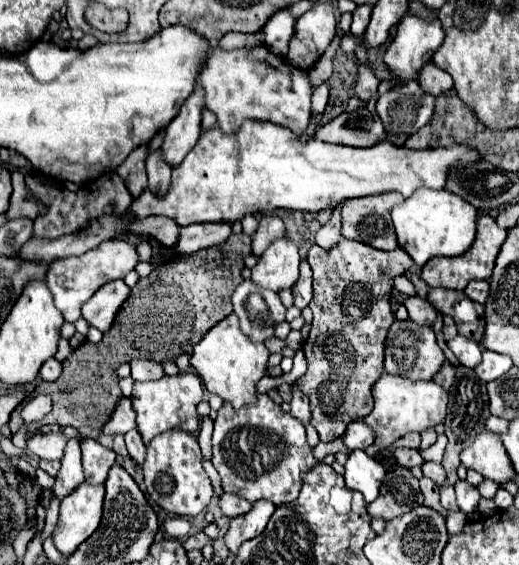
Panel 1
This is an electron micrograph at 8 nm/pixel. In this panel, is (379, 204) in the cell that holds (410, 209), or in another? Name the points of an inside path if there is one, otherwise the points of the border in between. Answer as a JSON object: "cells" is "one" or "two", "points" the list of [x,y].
{"cells":"two","points":[[399,248],[395,227],[391,218],[391,212],[392,209],[396,207],[396,205],[401,205],[405,201],[405,198]]}

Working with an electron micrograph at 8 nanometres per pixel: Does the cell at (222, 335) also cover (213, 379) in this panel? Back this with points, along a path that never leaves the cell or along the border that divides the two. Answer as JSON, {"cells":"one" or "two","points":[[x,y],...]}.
{"cells":"one","points":[[226,357]]}

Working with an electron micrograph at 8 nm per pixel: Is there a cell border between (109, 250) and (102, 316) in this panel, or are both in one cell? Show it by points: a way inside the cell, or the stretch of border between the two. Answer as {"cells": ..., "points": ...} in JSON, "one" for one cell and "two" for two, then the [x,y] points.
{"cells":"two","points":[[81,316],[83,304],[102,285],[116,279],[124,280]]}

